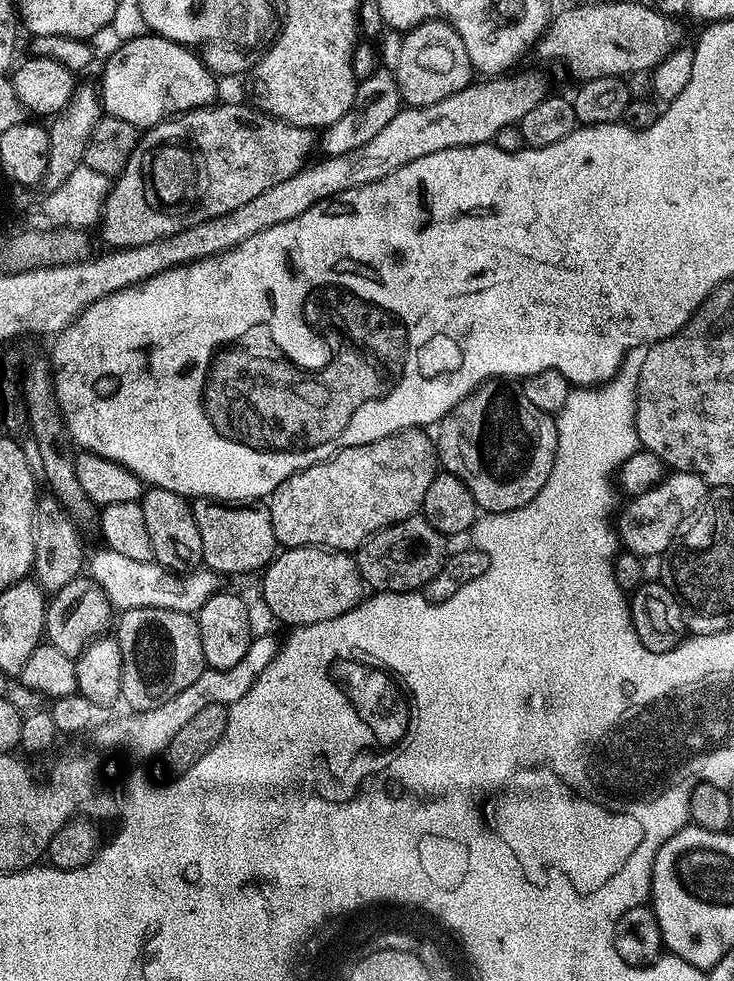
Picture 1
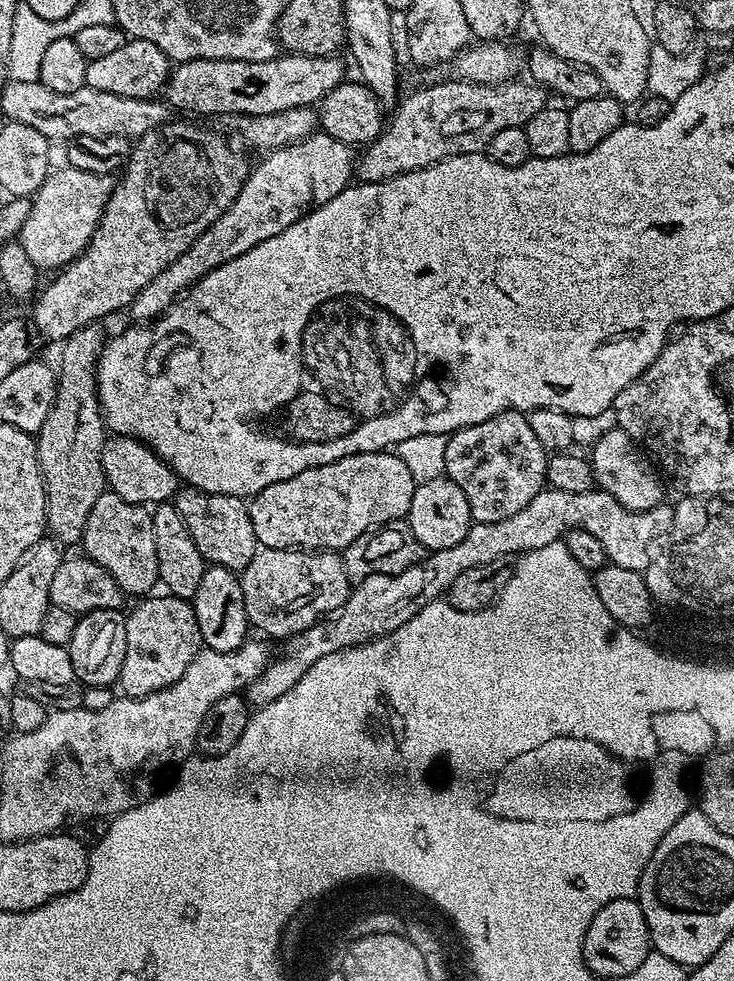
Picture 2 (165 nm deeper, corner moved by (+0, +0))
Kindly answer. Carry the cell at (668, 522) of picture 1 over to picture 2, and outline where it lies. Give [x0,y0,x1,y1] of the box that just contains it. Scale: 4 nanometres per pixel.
[246,488,673,706]

